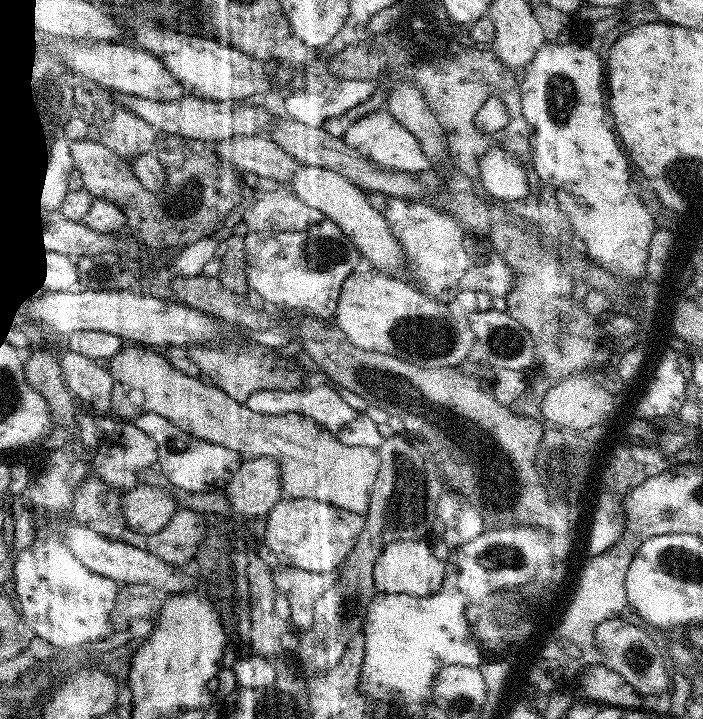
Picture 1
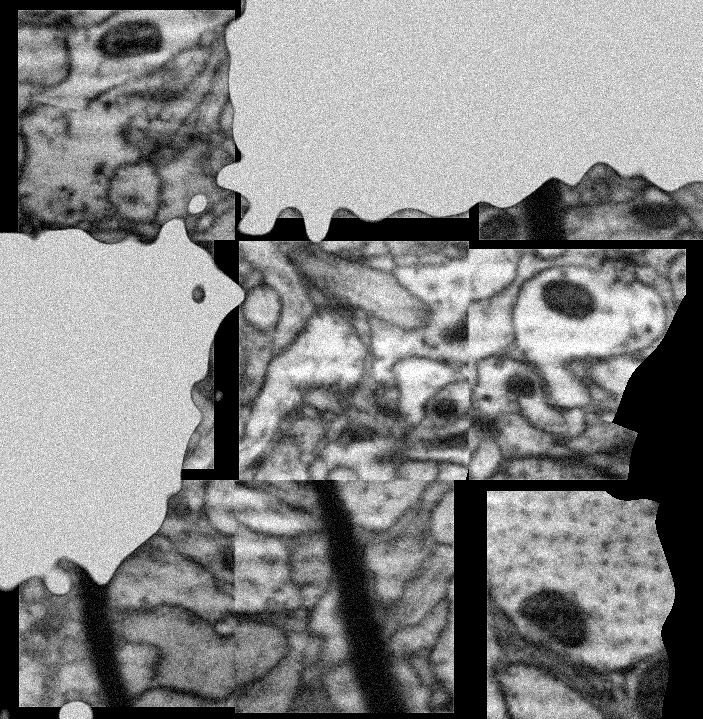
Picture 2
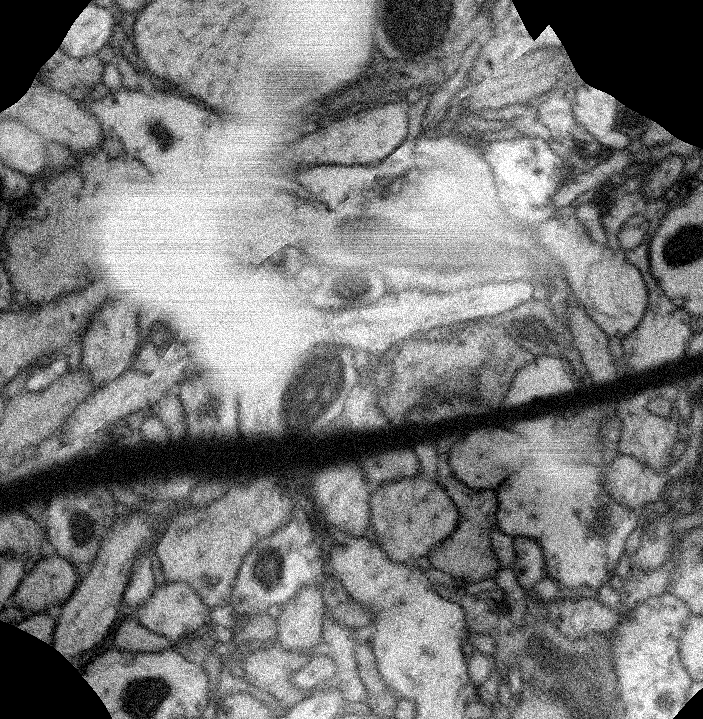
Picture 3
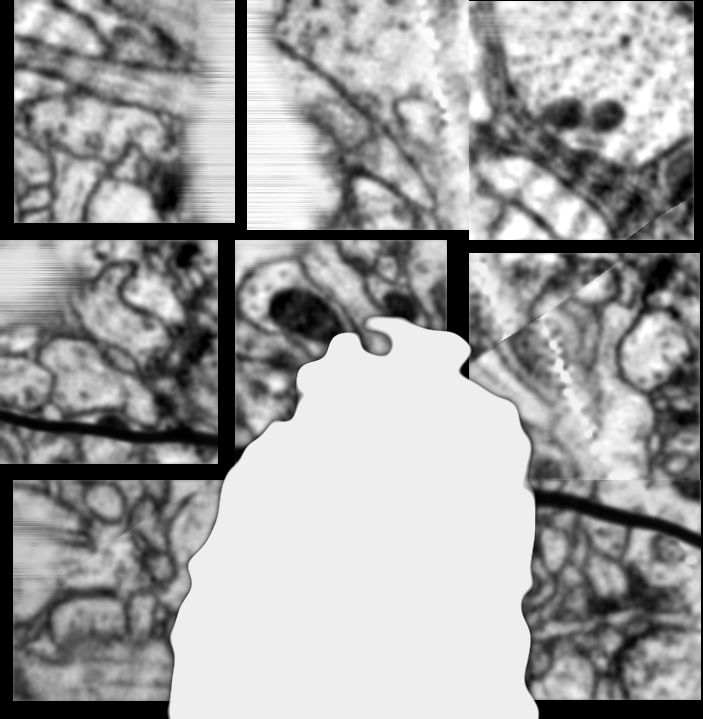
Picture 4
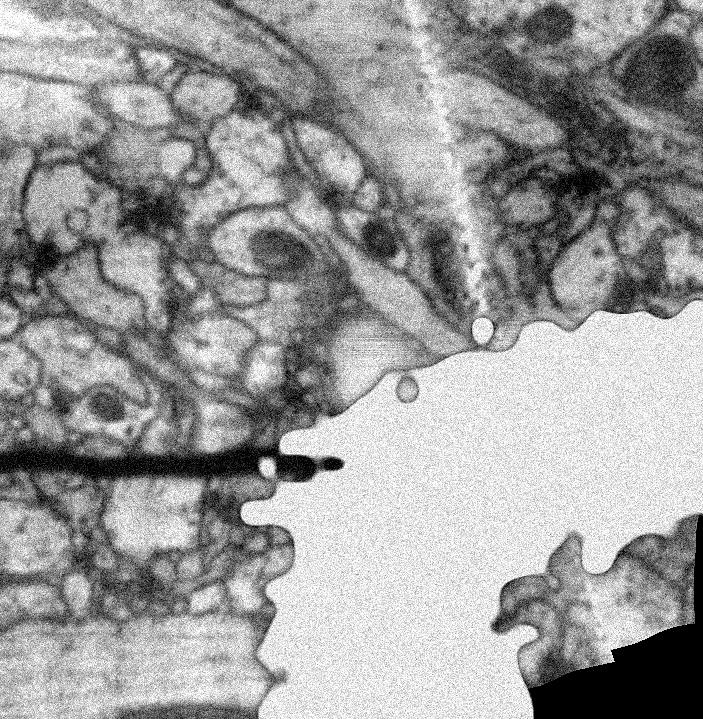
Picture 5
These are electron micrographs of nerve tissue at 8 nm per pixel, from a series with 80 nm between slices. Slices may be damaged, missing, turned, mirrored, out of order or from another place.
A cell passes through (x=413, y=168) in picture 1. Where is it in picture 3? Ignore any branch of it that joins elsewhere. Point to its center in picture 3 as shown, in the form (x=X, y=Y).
(x=107, y=347)

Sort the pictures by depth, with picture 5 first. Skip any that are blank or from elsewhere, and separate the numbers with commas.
5, 4, 3, 2, 1

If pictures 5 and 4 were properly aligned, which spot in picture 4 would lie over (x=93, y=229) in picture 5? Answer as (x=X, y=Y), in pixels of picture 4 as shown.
(x=119, y=257)

